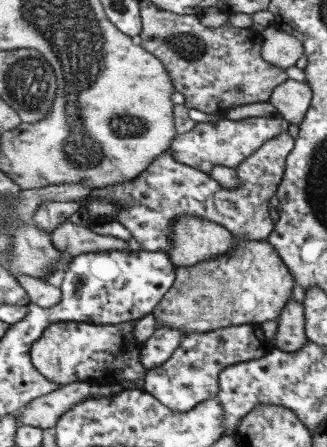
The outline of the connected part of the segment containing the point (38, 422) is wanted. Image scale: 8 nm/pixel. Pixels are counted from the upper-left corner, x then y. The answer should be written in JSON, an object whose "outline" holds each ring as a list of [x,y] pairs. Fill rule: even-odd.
{"outline":[[[73,381],[46,395],[33,399],[24,408],[21,408],[20,413],[16,415],[16,421],[18,421],[19,426],[36,427],[41,431],[55,428],[55,424],[62,413],[68,411],[72,405],[80,403],[82,399],[112,396],[121,389],[120,384],[92,385],[92,383],[84,381]]]}

